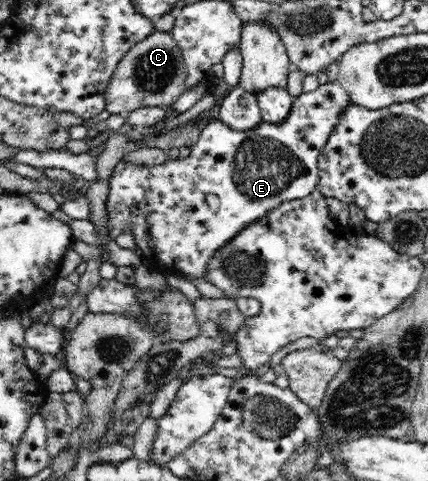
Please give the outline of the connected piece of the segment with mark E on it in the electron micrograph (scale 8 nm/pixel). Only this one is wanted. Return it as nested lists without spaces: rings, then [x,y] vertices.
[[[327,82],[323,86],[319,86],[314,92],[302,92],[299,96],[293,99],[291,110],[287,118],[279,124],[269,123],[262,120],[256,127],[243,131],[231,128],[227,123],[223,123],[221,119],[213,119],[205,124],[201,129],[198,141],[190,148],[190,154],[186,158],[177,157],[174,160],[167,160],[164,163],[149,166],[145,164],[133,163],[133,161],[125,161],[121,159],[116,167],[113,169],[109,179],[109,192],[106,200],[107,219],[109,219],[110,236],[117,238],[119,234],[123,234],[125,230],[131,230],[135,239],[135,246],[137,250],[141,250],[141,258],[143,258],[144,265],[156,270],[157,272],[167,275],[184,275],[189,274],[193,278],[201,278],[207,280],[207,262],[213,258],[213,254],[223,248],[233,236],[241,230],[245,230],[250,225],[257,223],[263,219],[265,214],[271,212],[273,208],[277,208],[279,204],[283,204],[287,200],[299,200],[309,196],[311,192],[315,191],[318,186],[319,169],[318,158],[329,138],[333,129],[338,125],[340,114],[348,107],[350,103],[347,92],[342,88],[341,84],[335,82]]]

